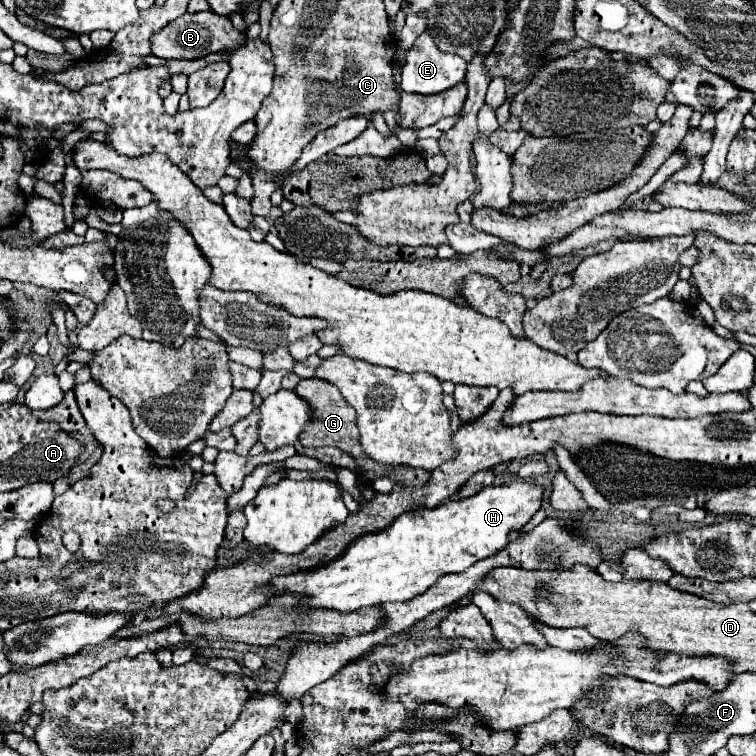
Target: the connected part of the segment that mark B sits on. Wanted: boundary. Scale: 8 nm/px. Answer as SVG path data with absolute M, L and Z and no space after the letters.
M203 11L203 13L185 13L183 17L175 19L163 31L155 33L151 39L153 45L153 55L161 59L201 59L211 53L233 53L235 49L243 47L243 41L247 37L239 33L227 17L215 15L213 11Z

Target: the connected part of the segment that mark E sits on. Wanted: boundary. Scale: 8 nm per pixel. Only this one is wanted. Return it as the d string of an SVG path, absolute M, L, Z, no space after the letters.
M423 33L417 37L415 45L407 51L407 61L401 69L401 91L417 93L417 95L435 95L461 83L465 79L465 71L467 71L467 63L459 55L439 51L431 35Z

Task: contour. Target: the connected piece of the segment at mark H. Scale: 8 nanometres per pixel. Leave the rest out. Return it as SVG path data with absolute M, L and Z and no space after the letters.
M527 481L493 485L477 495L459 501L447 501L427 511L403 513L385 531L369 533L353 541L345 553L315 571L297 571L271 579L281 593L303 595L301 607L325 607L337 611L357 611L361 607L407 601L421 595L437 583L439 577L461 573L475 561L495 555L509 543L509 533L521 531L539 511L543 487Z

